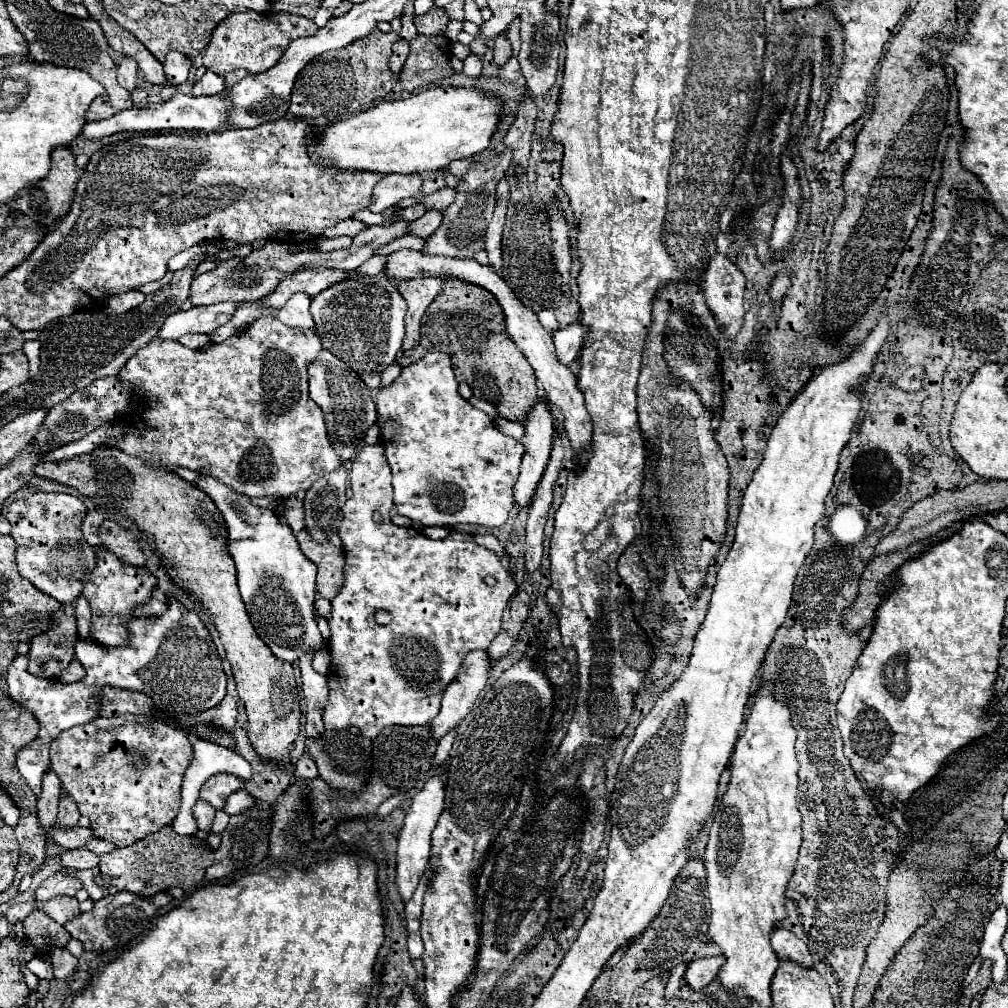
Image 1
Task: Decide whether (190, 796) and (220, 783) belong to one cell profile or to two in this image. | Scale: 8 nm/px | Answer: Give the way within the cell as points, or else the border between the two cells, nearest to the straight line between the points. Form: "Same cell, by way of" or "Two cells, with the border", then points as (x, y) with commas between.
Two cells, with the border (200, 799), (200, 791), (203, 784), (215, 774), (228, 772), (229, 774), (240, 776), (245, 782)

